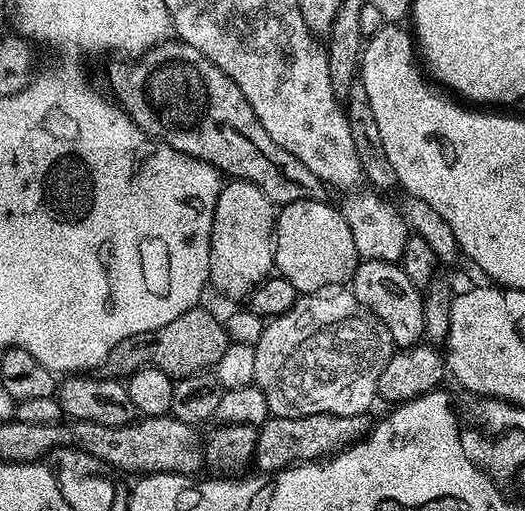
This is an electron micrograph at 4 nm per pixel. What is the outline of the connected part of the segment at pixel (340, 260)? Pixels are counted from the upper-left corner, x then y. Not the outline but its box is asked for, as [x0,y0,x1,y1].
[275,199,361,293]

